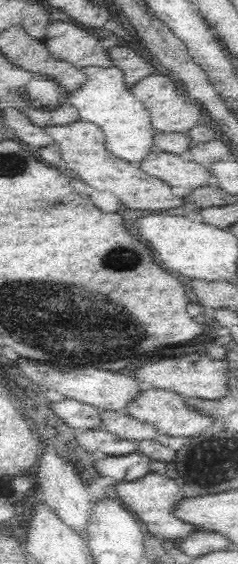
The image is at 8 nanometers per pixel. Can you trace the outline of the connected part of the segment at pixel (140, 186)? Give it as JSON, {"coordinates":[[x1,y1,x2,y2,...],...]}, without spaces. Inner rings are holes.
{"coordinates":[[77,121,69,125,57,125,45,127,45,130,57,140,68,168,73,169,76,175,81,175,85,183,89,183,93,189,99,191,111,191,115,193,121,203,125,203,131,209,151,209,151,211,165,211,165,209,177,209,185,207,189,203,187,195,175,195,173,185,161,176,155,176,145,172,140,164,134,164,127,159,117,157,107,147,107,135,97,123]]}

